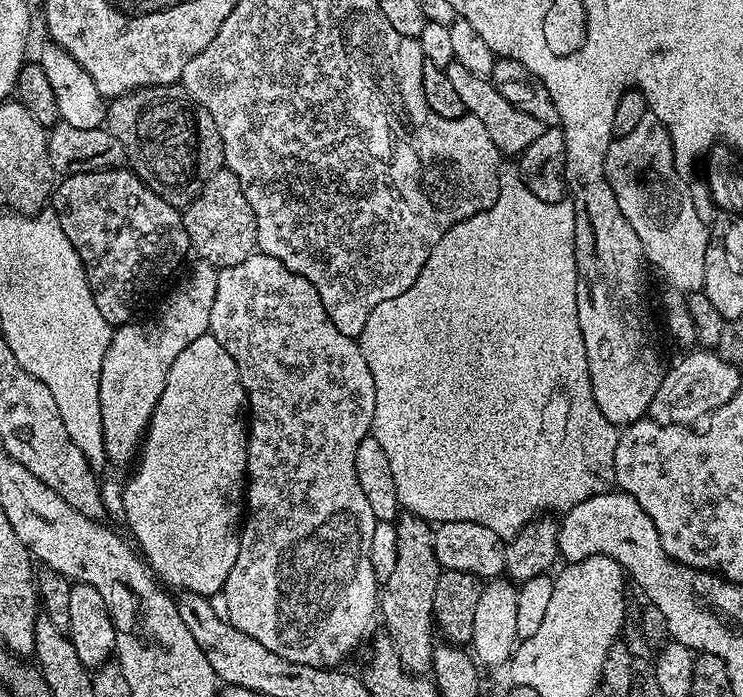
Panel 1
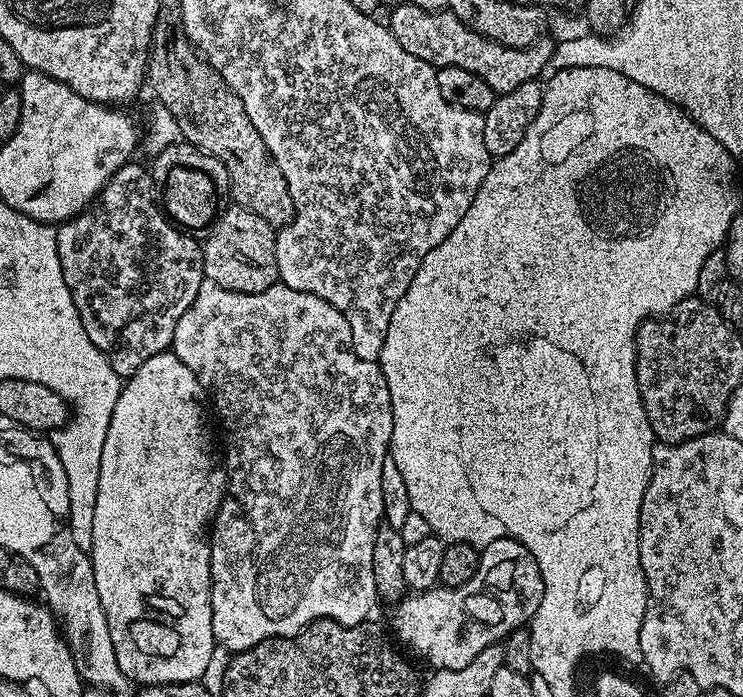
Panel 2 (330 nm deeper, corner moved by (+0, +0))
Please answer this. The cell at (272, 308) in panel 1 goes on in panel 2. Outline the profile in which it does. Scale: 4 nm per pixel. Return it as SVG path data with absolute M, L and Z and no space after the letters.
M205 280L204 284L198 290L194 302L190 302L190 310L178 318L178 326L174 326L174 338L172 339L171 351L175 352L190 370L198 378L198 382L204 388L205 393L210 397L210 404L216 407L216 416L220 419L220 424L224 427L224 444L228 449L223 449L222 460L228 469L228 494L220 504L220 509L216 512L216 518L210 528L210 570L212 571L212 625L214 626L214 638L217 645L226 647L232 654L245 652L247 648L252 648L258 642L269 640L275 636L292 636L295 632L301 630L308 624L313 624L315 620L333 620L339 624L362 624L369 619L372 607L378 604L376 595L376 583L374 582L374 534L379 530L384 518L384 507L382 506L382 466L385 460L390 456L390 445L392 443L392 403L390 402L390 390L386 386L386 378L382 374L379 363L375 360L358 358L351 350L352 335L350 326L346 318L330 302L318 298L314 294L306 294L302 290L294 290L290 286L282 283L276 283L270 286L270 290L262 290L258 294L242 294L234 290L226 290L214 282Z

